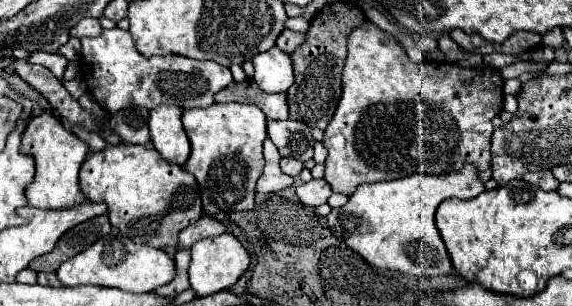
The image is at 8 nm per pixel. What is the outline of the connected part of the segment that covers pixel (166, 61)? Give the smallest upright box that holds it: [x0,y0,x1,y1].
[82,27,232,113]

